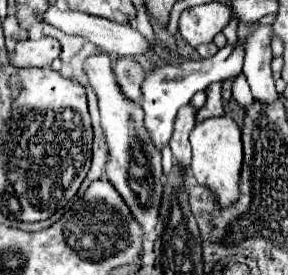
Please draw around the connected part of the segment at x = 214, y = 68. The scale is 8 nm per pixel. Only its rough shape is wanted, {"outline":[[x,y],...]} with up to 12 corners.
{"outline":[[245,43],[211,59],[155,67],[143,81],[145,129],[161,151],[195,91],[235,79]]}

